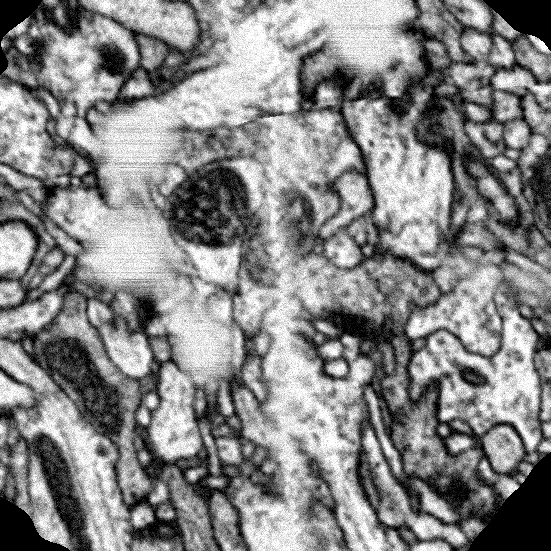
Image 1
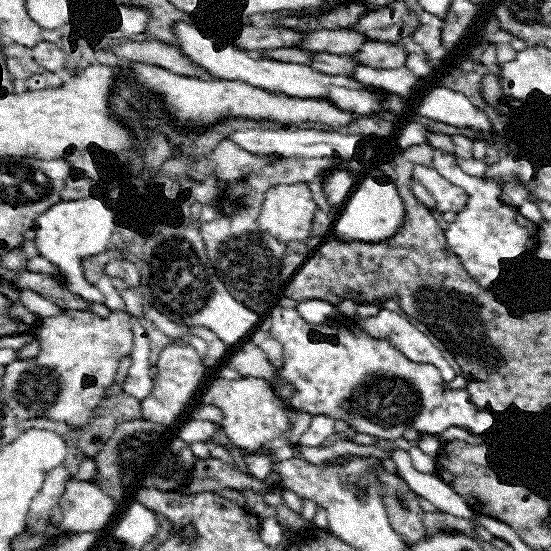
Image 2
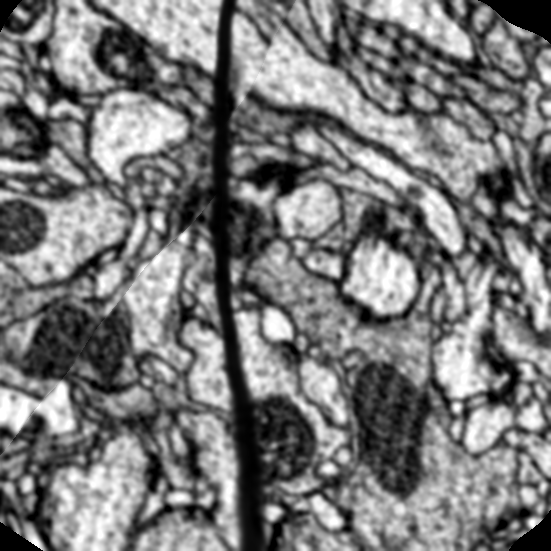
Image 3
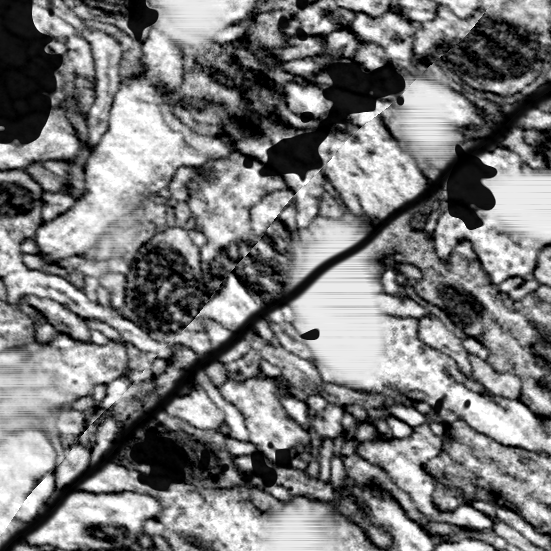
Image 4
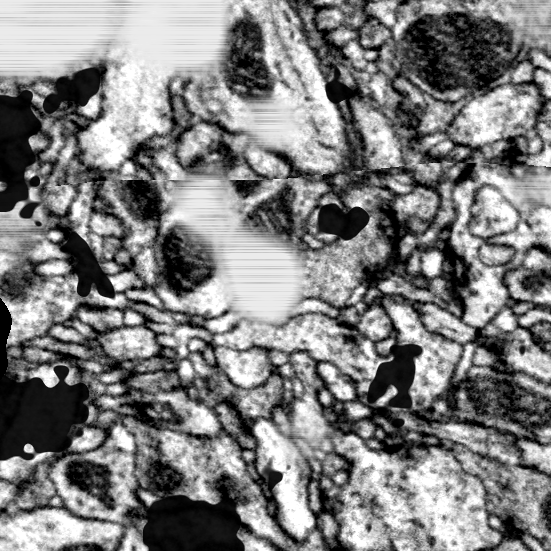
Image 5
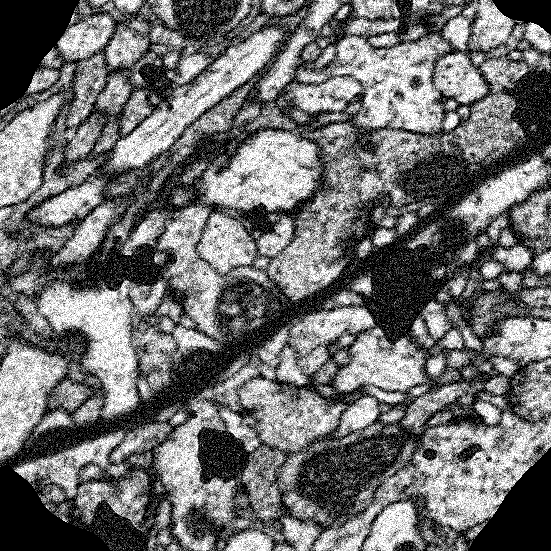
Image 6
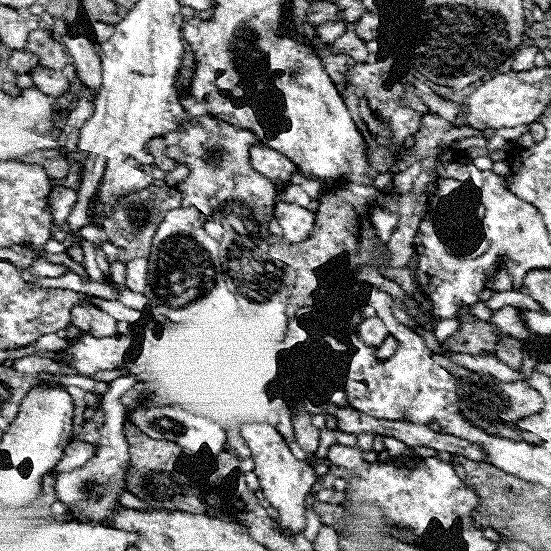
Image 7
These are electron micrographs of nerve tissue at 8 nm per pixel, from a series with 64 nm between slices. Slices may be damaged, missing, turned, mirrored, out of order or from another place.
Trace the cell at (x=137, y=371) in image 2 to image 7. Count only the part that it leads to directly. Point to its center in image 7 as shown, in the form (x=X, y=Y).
(x=90, y=492)

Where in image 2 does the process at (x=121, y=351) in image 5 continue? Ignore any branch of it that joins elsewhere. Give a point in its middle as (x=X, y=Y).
(x=79, y=358)

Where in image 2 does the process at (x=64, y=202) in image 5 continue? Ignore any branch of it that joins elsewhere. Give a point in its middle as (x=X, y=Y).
(x=76, y=188)

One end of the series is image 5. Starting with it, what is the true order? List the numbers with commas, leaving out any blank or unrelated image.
5, 7, 1, 4, 6, 2, 3

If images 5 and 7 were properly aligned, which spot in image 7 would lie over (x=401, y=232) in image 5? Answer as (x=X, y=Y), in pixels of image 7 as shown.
(x=368, y=224)

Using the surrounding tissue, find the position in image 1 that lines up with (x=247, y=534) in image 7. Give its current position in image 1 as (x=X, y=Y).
(x=106, y=456)

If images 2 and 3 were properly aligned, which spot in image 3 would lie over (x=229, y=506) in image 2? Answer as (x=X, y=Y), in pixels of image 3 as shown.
(x=139, y=445)

